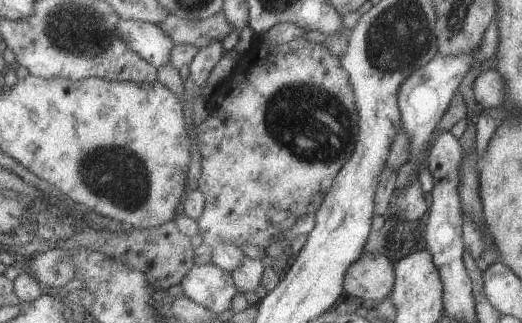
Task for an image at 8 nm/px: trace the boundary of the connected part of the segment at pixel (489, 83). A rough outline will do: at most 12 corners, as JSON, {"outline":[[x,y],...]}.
{"outline":[[485,69],[471,78],[477,106],[505,104],[501,73]]}

